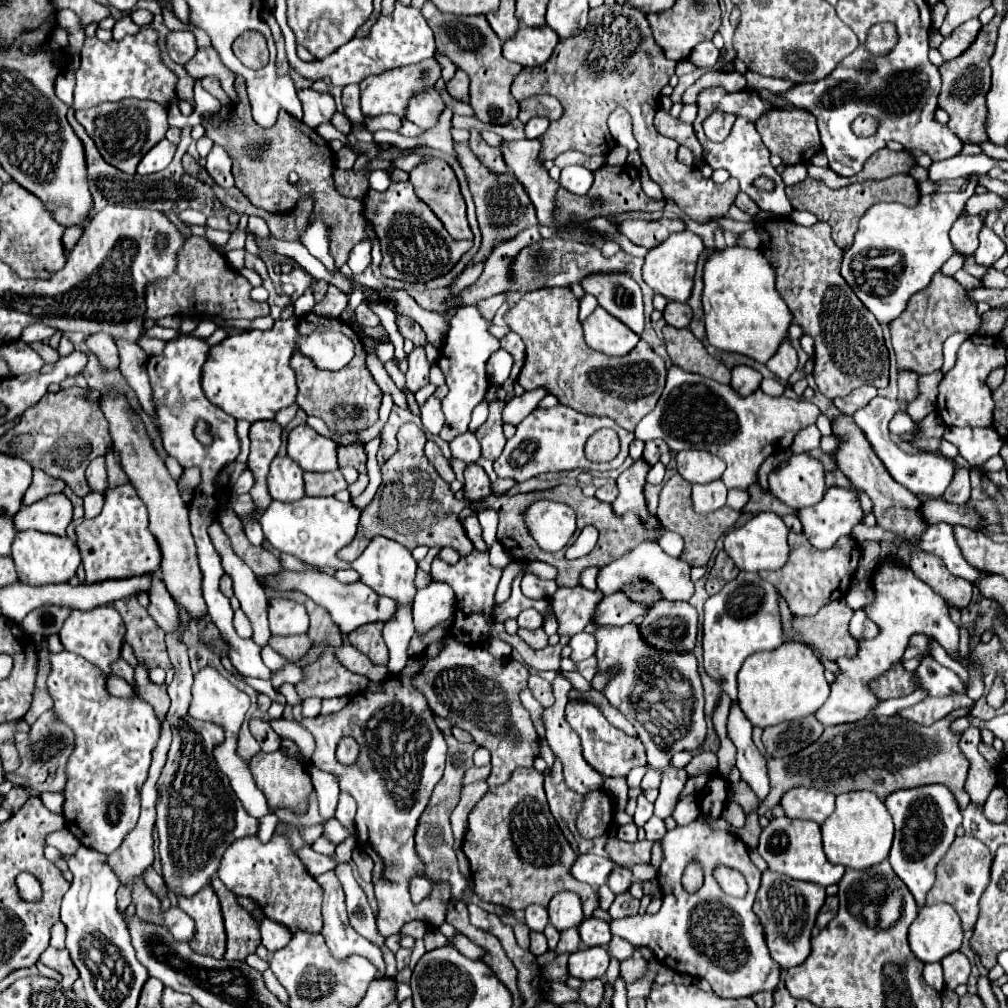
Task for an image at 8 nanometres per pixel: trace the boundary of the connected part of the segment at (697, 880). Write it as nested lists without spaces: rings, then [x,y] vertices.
[[[690,864],[682,876],[682,884],[684,884],[684,890],[694,894],[700,890],[702,886],[702,868],[698,864]]]

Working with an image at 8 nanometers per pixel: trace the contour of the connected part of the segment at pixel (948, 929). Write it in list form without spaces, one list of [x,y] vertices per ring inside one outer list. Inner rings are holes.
[[[948,904],[920,908],[916,920],[912,922],[912,926],[908,930],[908,942],[910,942],[914,956],[922,962],[940,962],[944,956],[960,950],[962,926],[960,926],[960,918],[958,918],[956,910]]]

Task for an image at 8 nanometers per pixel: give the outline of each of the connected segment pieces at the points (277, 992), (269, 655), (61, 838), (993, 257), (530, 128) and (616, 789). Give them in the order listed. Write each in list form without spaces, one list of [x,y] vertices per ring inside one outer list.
[[[271,970],[263,973],[263,978],[267,988],[281,1001],[288,1006],[289,996],[285,988],[281,986]]]
[[[262,648],[262,660],[270,670],[278,670],[278,668],[282,668],[286,664],[286,660],[272,648]]]
[[[64,828],[64,830],[56,832],[56,834],[50,834],[50,836],[46,838],[46,844],[56,846],[62,854],[68,854],[68,856],[76,854],[76,850],[78,850],[78,840],[70,834],[68,828]]]
[[[984,226],[982,232],[980,232],[980,246],[978,246],[978,250],[974,252],[976,262],[978,262],[980,266],[984,266],[984,268],[990,268],[1004,252],[1006,252],[1004,242],[1002,242],[990,228]]]
[[[530,118],[524,126],[526,138],[540,138],[548,130],[548,124],[550,124],[548,118]]]
[[[604,778],[603,789],[606,790],[614,800],[617,811],[624,811],[629,801],[628,790],[626,779],[619,778]]]

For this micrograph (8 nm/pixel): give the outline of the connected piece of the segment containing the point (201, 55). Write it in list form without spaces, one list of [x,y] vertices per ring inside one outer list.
[[[210,46],[210,48],[204,48],[204,50],[198,50],[198,52],[194,54],[194,58],[186,62],[184,68],[186,68],[186,72],[188,72],[194,80],[204,78],[204,76],[210,76],[210,74],[216,76],[216,78],[220,78],[222,88],[228,92],[228,96],[234,102],[238,100],[234,84],[230,82],[230,78],[234,78],[234,74],[220,62],[220,58],[218,58],[218,54],[216,54],[216,50],[214,50],[212,46]]]

